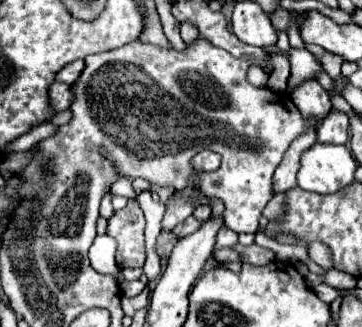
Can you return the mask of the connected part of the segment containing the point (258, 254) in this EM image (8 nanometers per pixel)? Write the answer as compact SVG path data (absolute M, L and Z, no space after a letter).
M237 243L233 248L241 254L243 263L249 263L255 266L264 266L275 260L274 252L256 244L242 246Z

